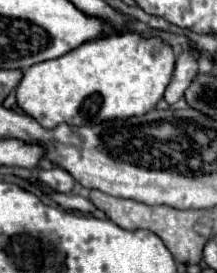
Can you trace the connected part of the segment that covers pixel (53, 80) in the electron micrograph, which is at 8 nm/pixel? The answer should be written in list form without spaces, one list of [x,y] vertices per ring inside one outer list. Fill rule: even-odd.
[[[111,29],[63,57],[29,67],[17,85],[17,103],[45,129],[53,129],[59,123],[87,125],[107,119],[127,119],[145,115],[157,105],[173,77],[173,69],[175,51],[161,37],[141,37],[135,31]],[[153,47],[159,47],[157,57],[151,55]]]

